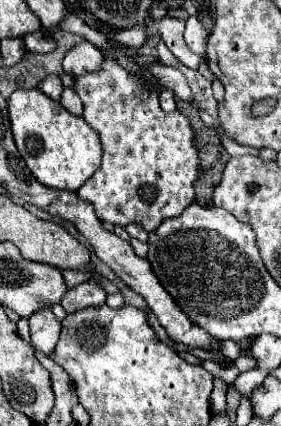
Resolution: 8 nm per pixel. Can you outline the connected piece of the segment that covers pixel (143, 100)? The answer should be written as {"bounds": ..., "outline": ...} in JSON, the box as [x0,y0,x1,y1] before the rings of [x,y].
{"bounds":[72,56,200,232],"outline":[[[106,56],[100,70],[74,76],[72,88],[84,104],[84,120],[100,134],[104,150],[102,166],[90,180],[86,180],[78,190],[78,196],[94,206],[100,220],[120,226],[136,222],[148,232],[158,228],[162,220],[180,216],[194,202],[194,182],[200,172],[200,150],[196,146],[196,134],[190,120],[180,110],[172,114],[164,112],[158,100],[158,86],[148,84],[138,72],[130,72],[120,66],[114,56]]]}

